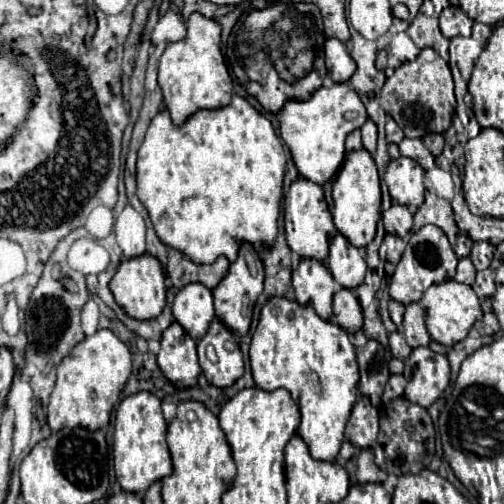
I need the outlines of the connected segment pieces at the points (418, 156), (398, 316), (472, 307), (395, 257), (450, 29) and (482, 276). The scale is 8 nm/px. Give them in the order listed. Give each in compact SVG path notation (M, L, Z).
M403 139L399 143L399 151L401 151L403 157L409 157L409 159L417 161L425 171L435 167L435 159L429 153L429 149L423 145L421 139Z
M389 301L389 313L391 313L391 319L397 327L401 327L401 321L403 321L403 313L405 313L405 305L401 305L399 301Z
M443 281L443 283L435 283L431 285L421 301L421 307L425 307L425 323L427 323L427 331L431 335L433 341L441 343L441 345L455 345L459 341L463 341L471 329L471 325L481 317L481 307L479 307L479 299L475 295L475 291L465 285L465 283L457 283L457 281Z
M386 234L379 248L381 260L397 265L405 251L405 241L395 235Z
M447 7L439 15L439 29L447 39L457 37L457 35L469 37L471 25L473 25L473 21L459 7Z
M491 269L477 271L475 289L477 289L481 295L485 295L485 297L493 297L493 295L495 295L495 281L493 281L493 273L491 273Z

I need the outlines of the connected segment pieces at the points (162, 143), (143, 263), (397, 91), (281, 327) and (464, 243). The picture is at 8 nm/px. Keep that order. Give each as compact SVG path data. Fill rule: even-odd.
M233 95L227 107L197 111L181 127L171 123L167 111L155 115L137 153L137 197L147 209L157 237L167 247L185 253L199 265L213 263L221 255L235 261L241 243L255 245L257 241L263 241L263 245L273 245L277 237L286 164L285 147L275 135L271 121L243 97Z
M141 255L141 257L121 261L109 287L111 287L111 293L117 301L117 305L121 305L125 309L125 313L133 319L147 321L149 317L157 317L165 307L165 293L167 293L165 273L163 273L161 263L151 255Z
M423 49L415 61L403 63L385 81L381 91L381 107L403 129L405 137L423 137L427 133L445 133L455 111L453 77L449 65L433 49Z
M273 297L261 309L259 325L257 325L257 329L253 333L253 341L251 341L249 359L251 359L253 379L259 389L263 389L263 391L287 389L291 393L291 397L297 403L299 413L301 413L301 425L299 425L297 435L307 443L311 457L319 459L319 461L335 461L339 455L341 443L345 439L343 437L345 423L349 419L349 413L351 413L355 401L357 401L359 369L357 369L357 359L355 359L355 347L351 345L349 335L339 325L323 321L313 311L311 305L303 307L297 301L289 301L285 297ZM311 373L317 373L321 393L315 391L315 387L311 383Z
M459 235L457 243L455 243L455 255L457 257L469 257L471 245L473 245L473 241L467 235Z

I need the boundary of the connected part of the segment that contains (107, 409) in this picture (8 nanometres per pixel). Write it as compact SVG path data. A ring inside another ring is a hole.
M99 329L95 335L75 345L57 367L57 383L47 407L47 421L53 431L63 427L103 429L109 425L111 411L131 375L131 353L127 345L109 329Z

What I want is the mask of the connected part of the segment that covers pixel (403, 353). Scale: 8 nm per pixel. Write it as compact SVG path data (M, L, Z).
M397 331L389 333L389 349L391 349L391 355L401 359L401 361L405 361L409 357L409 353L411 353L411 347L405 343L403 335L397 333Z

